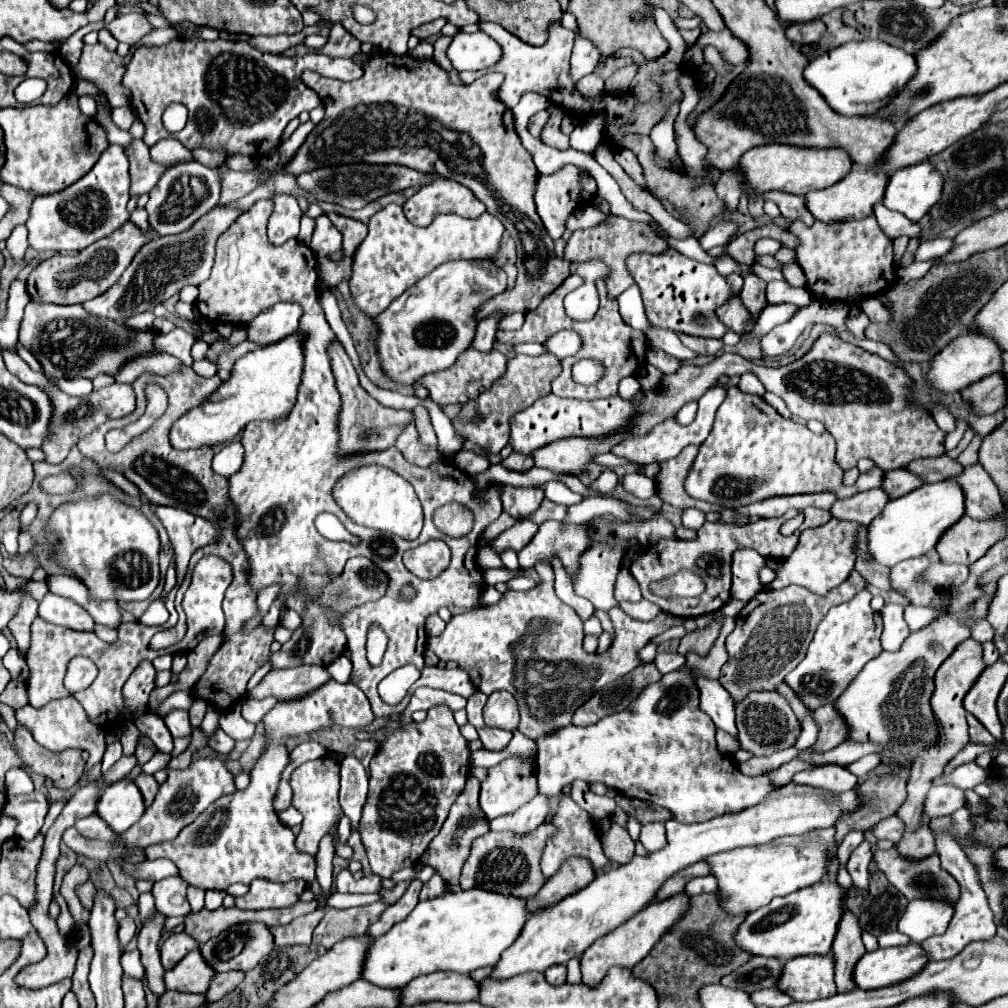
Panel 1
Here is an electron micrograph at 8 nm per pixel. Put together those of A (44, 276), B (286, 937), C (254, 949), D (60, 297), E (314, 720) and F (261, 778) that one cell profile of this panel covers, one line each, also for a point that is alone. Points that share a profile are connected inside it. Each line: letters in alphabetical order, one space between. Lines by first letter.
A D
B
C
E F

